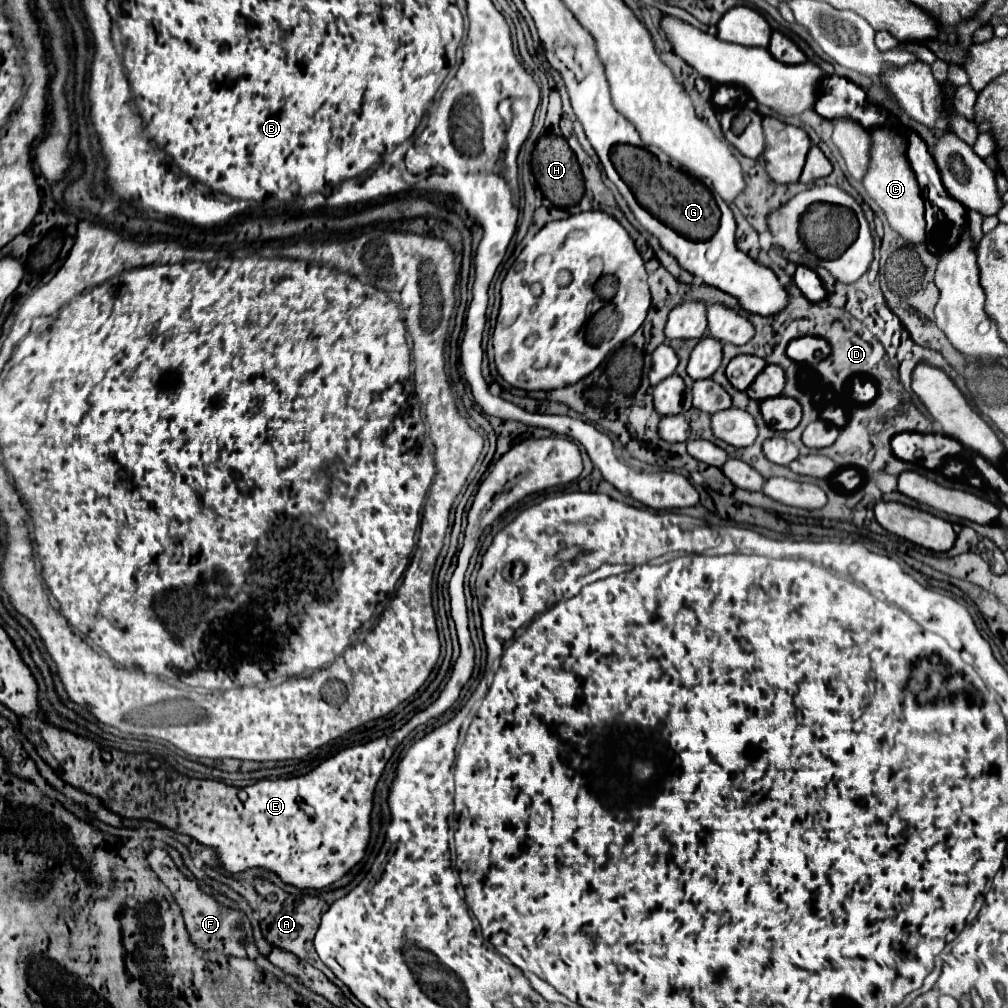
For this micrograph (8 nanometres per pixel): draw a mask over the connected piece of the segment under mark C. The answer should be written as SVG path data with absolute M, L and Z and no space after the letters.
M874 128L872 136L872 160L870 168L862 180L868 196L884 210L886 220L892 230L896 230L904 240L920 244L926 240L926 220L924 220L924 200L916 176L906 160L906 142L896 130Z

